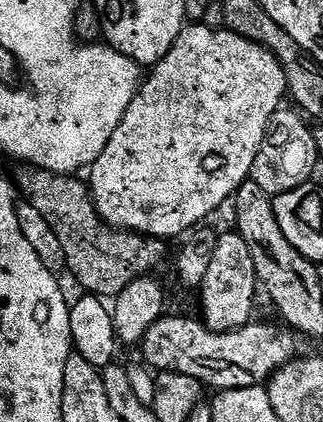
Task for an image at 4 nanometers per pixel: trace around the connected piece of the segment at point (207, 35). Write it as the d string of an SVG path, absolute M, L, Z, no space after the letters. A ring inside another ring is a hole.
M201 23L187 24L168 51L166 58L149 70L148 76L141 82L138 93L132 99L120 127L116 127L112 139L108 139L108 147L100 151L100 159L96 159L89 170L90 194L94 197L94 205L99 215L106 224L113 225L115 229L128 229L132 233L159 239L178 236L181 238L198 229L205 222L202 221L205 217L212 216L226 200L229 202L235 196L242 185L247 184L252 167L256 163L256 155L266 138L266 128L269 127L274 114L283 108L285 101L282 100L287 100L287 97L286 73L282 70L281 63L267 49L231 33L227 28L212 30Z

